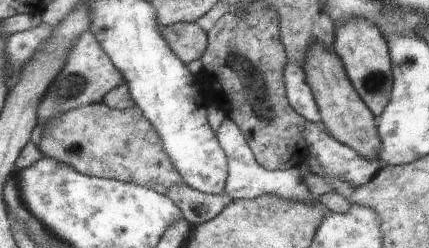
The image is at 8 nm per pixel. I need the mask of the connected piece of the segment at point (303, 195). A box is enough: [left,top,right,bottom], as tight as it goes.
[215,116,313,204]

